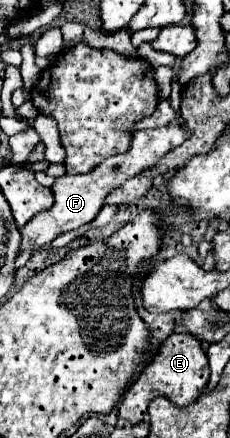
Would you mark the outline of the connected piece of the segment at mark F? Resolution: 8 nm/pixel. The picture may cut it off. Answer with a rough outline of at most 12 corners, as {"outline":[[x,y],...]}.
{"outline":[[135,131],[133,147],[85,175],[57,177],[55,203],[21,227],[37,251],[95,219],[105,197],[189,137]]}

